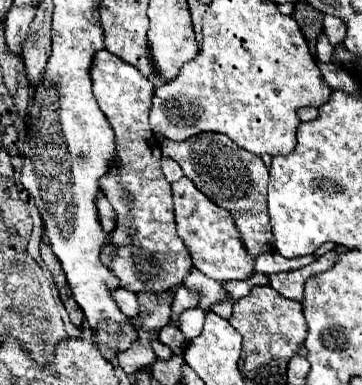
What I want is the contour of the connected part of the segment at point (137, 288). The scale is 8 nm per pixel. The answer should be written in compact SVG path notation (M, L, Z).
M98 50L92 58L90 66L92 84L94 84L94 96L100 104L100 110L106 114L114 134L116 134L116 162L108 168L108 174L100 178L100 190L112 204L116 212L116 228L112 230L112 246L104 250L104 262L112 266L112 274L120 280L120 286L138 294L138 292L168 292L174 286L180 286L184 278L188 276L188 270L192 268L192 258L176 234L176 222L174 222L174 204L172 204L172 192L170 184L166 182L162 170L160 170L160 142L156 142L156 136L152 134L148 126L148 110L152 106L152 92L154 84L140 76L140 72L116 58L108 50Z

